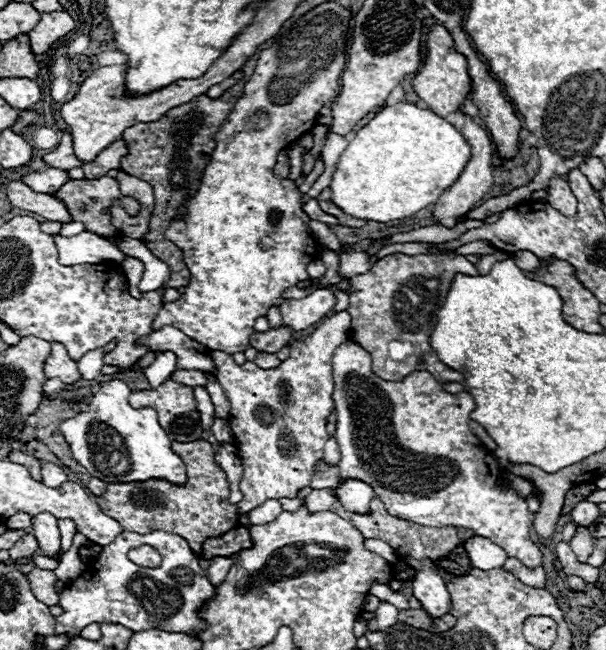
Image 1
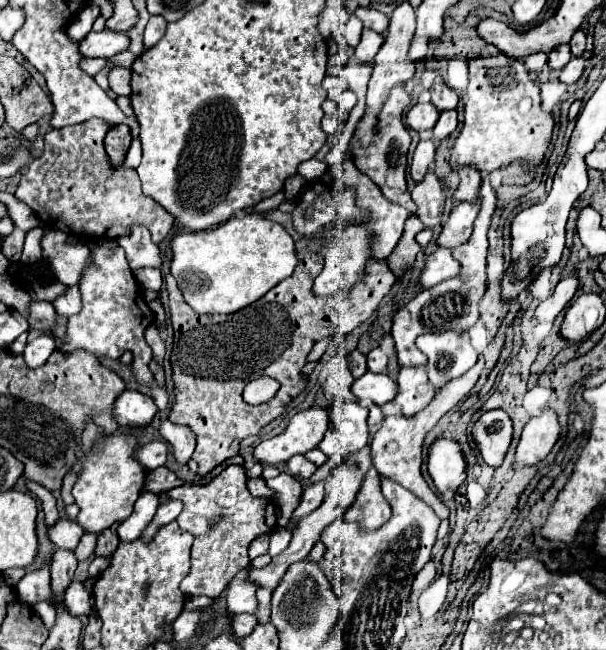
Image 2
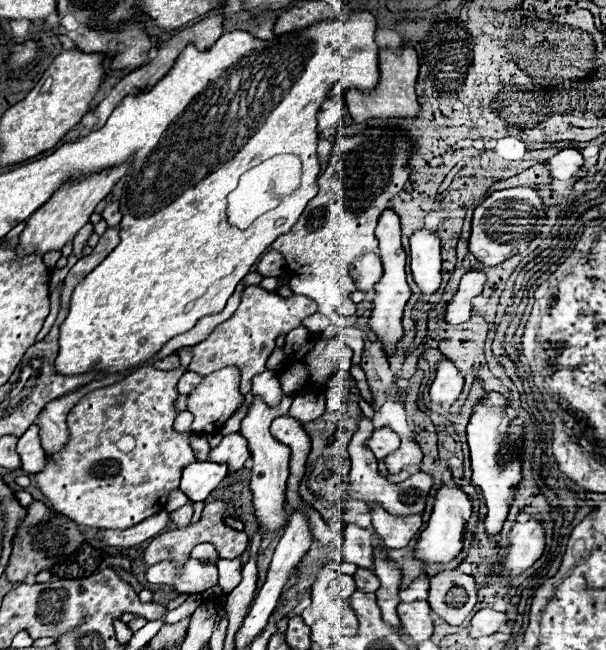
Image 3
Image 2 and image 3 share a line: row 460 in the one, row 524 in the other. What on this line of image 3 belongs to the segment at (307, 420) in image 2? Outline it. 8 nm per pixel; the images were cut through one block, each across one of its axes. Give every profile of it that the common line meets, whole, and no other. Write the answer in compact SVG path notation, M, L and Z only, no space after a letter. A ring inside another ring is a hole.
M258 396L252 400L246 416L242 418L242 426L240 426L240 434L248 440L250 444L250 452L252 452L252 478L250 478L250 488L254 492L254 508L256 508L256 524L264 526L268 532L278 532L282 528L286 528L288 520L286 520L286 512L284 512L284 492L286 492L286 480L290 476L288 472L288 460L290 460L290 448L282 442L278 442L272 432L270 432L270 424L274 418L288 414L292 404L290 396L284 396L280 400L278 406L266 406L266 402Z

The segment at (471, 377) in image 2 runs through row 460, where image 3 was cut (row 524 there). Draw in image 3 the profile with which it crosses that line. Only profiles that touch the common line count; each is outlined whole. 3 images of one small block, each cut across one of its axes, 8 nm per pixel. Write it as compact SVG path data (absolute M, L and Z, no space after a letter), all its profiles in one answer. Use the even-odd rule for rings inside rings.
M376 508L372 512L372 526L376 534L384 540L386 548L406 548L410 540L418 534L422 526L422 516L412 514L412 516L392 516L386 514L386 510Z

